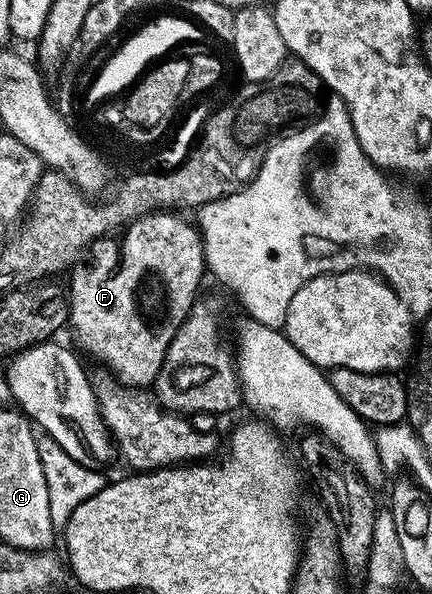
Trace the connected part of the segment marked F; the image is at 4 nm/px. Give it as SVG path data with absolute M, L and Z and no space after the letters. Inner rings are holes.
M170 209L158 210L143 213L133 220L121 232L123 235L118 247L107 241L99 242L93 248L94 260L90 268L71 281L70 289L68 285L68 327L74 330L77 350L87 351L92 358L99 359L121 386L135 389L149 388L160 373L164 353L168 353L168 345L172 345L176 329L180 329L199 298L202 271L204 275L207 270L206 255L202 252L202 232L182 216L185 214Z

